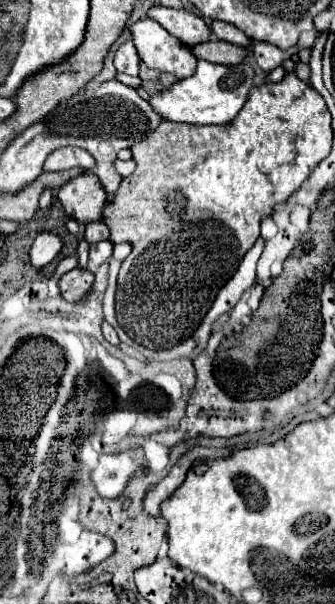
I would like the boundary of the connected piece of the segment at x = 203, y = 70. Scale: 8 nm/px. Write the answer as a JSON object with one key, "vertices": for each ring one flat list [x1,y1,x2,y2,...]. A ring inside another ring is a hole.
{"vertices":[[203,59,199,61,195,75,177,81,169,91,153,95,149,103,167,121,181,121,181,123,195,123,195,125,221,125,221,123,231,123,235,119,235,115,247,101,251,87,255,87,255,69,249,63,227,67]]}

